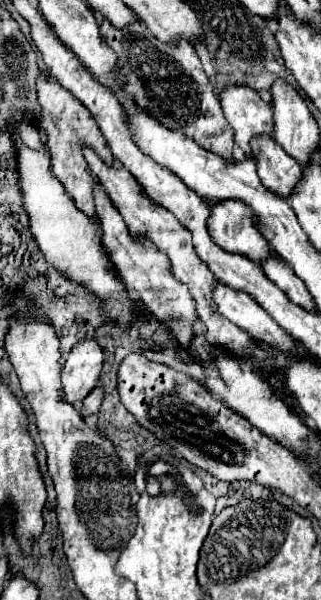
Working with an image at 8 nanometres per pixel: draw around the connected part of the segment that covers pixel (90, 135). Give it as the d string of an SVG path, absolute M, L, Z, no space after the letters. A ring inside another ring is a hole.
M51 76L49 78L39 78L37 80L37 92L39 92L39 102L41 102L41 118L39 118L39 128L45 132L47 138L47 150L51 156L51 168L59 182L63 182L63 188L75 202L75 206L87 214L89 218L97 220L97 210L95 210L95 176L91 174L85 158L83 158L83 148L93 148L99 158L107 164L113 162L111 148L107 146L107 140L103 138L99 126L95 124L93 116L87 112L87 108L67 90L63 90Z

